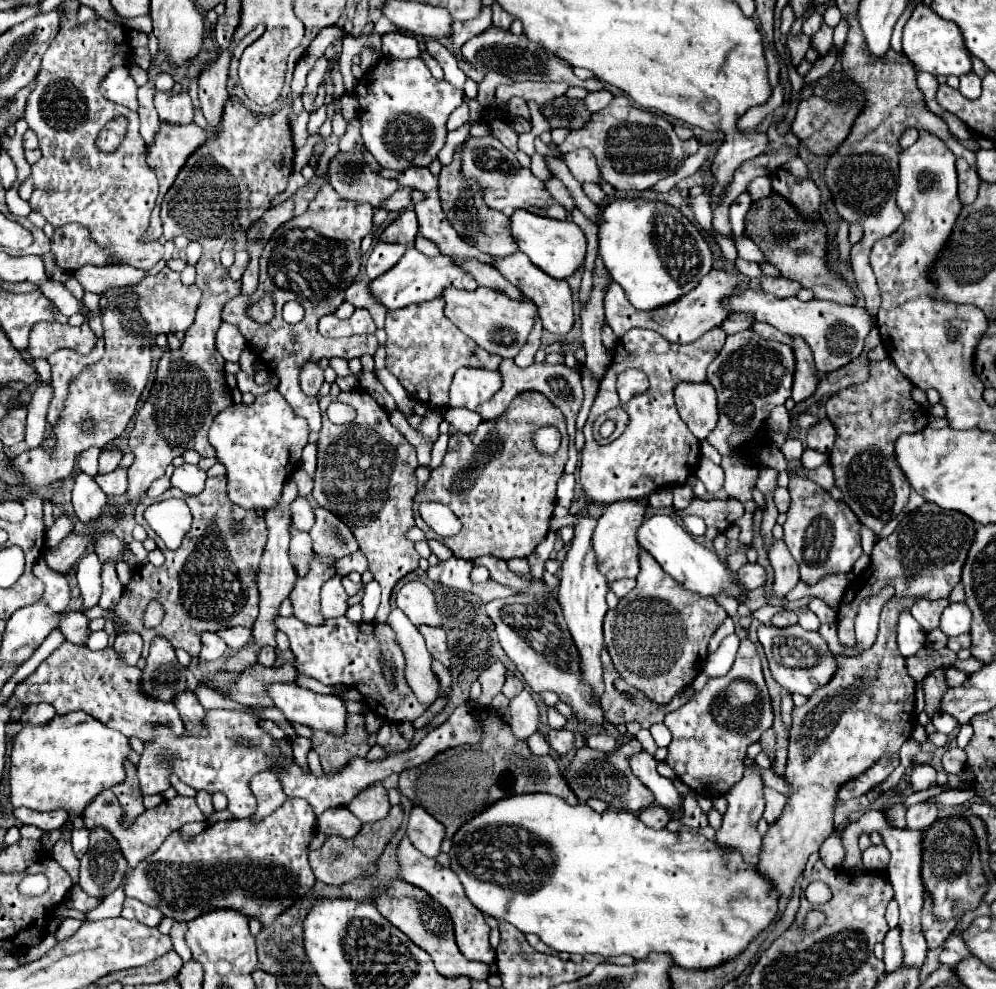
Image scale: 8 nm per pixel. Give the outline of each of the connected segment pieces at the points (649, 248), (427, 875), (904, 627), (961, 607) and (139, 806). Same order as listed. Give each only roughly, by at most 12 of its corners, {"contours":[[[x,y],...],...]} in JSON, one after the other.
{"contours":[[[613,200],[599,256],[637,310],[691,292],[713,268],[673,206]],[[403,838],[403,878],[449,912],[469,960],[495,962],[489,926],[457,874]],[[909,612],[899,614],[899,650],[913,656],[925,630]],[[965,602],[949,604],[941,616],[945,636],[969,632],[971,610]],[[127,760],[127,778],[113,792],[127,822],[145,810],[135,766]]]}

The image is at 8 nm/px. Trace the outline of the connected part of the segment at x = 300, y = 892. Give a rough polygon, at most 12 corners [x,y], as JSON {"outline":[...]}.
{"outline":[[317,818],[175,832],[125,894],[189,922],[229,908],[269,926],[317,882]]}

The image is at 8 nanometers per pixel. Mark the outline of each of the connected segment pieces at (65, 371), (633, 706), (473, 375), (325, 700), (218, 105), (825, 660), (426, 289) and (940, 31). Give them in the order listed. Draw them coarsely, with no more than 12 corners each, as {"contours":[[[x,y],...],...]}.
{"contours":[[[103,340],[83,356],[63,348],[47,358],[53,398],[47,410],[51,426],[59,418],[67,382],[83,366],[99,362]],[[607,650],[603,664],[603,710],[611,724],[639,722],[649,728],[683,706],[649,702],[617,674]],[[461,368],[451,408],[475,410],[503,380],[499,370]],[[297,684],[267,694],[287,720],[341,736],[347,708]],[[231,50],[199,76],[209,134],[221,130]],[[759,626],[771,676],[811,696],[837,672],[819,632]],[[407,254],[371,282],[389,310],[479,284],[447,256]],[[923,2],[903,52],[933,76],[973,70],[959,26]]]}

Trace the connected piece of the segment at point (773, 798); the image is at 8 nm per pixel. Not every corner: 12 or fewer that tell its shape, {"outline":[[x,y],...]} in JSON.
{"outline":[[765,788],[763,818],[771,824],[779,818],[783,802],[781,792]]}

